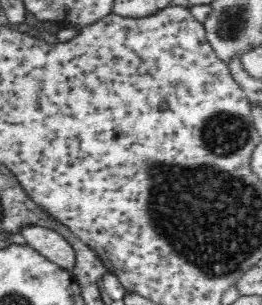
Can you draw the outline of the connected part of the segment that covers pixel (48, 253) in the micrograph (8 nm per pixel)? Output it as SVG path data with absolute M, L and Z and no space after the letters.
M26 226L20 230L27 245L58 264L61 268L71 272L76 263L74 248L65 240L65 237L56 230L42 226Z

